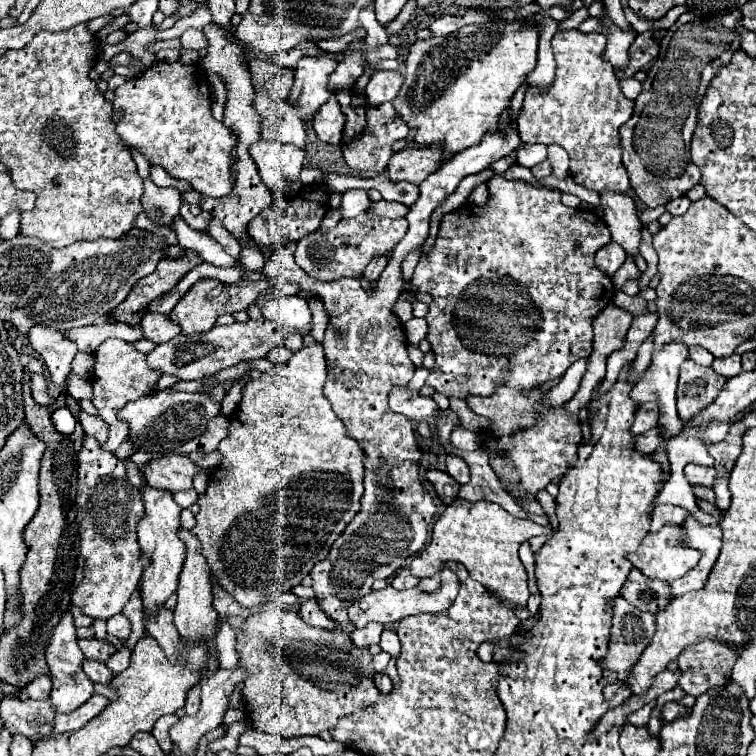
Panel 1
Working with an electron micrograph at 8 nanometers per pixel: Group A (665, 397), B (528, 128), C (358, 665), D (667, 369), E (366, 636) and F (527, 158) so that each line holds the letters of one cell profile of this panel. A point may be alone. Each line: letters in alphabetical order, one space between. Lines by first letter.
A D
B
C
E
F

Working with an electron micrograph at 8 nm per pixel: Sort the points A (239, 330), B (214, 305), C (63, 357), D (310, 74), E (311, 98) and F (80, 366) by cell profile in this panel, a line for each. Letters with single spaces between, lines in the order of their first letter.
A
B
C
D E
F

